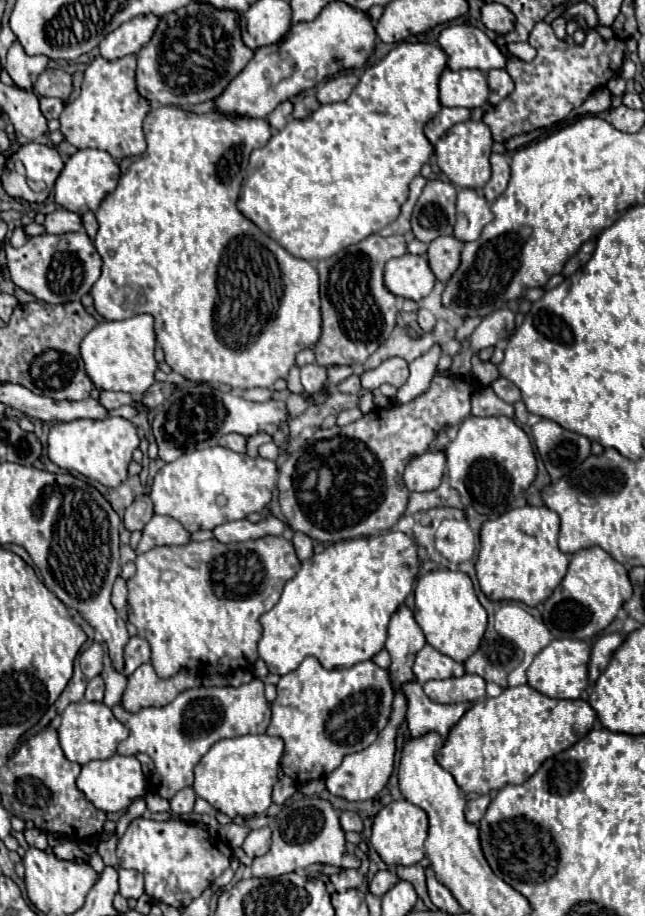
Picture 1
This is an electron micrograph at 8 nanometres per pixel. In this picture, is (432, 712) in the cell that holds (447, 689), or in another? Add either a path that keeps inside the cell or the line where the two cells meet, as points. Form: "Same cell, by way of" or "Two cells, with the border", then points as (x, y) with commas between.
Two cells, with the border (422, 684), (423, 691), (427, 694), (427, 697), (429, 697), (431, 701), (435, 701), (435, 703), (453, 704), (473, 702), (474, 704)

